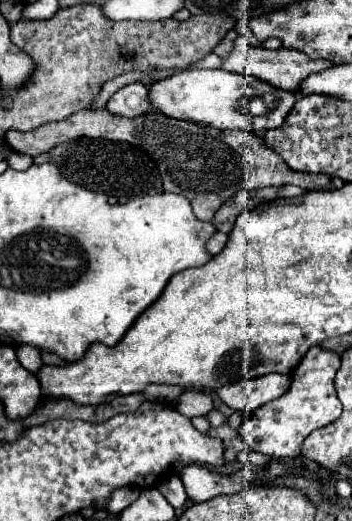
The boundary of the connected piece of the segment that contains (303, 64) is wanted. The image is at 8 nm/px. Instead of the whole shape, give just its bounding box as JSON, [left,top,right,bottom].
[223,38,333,98]

